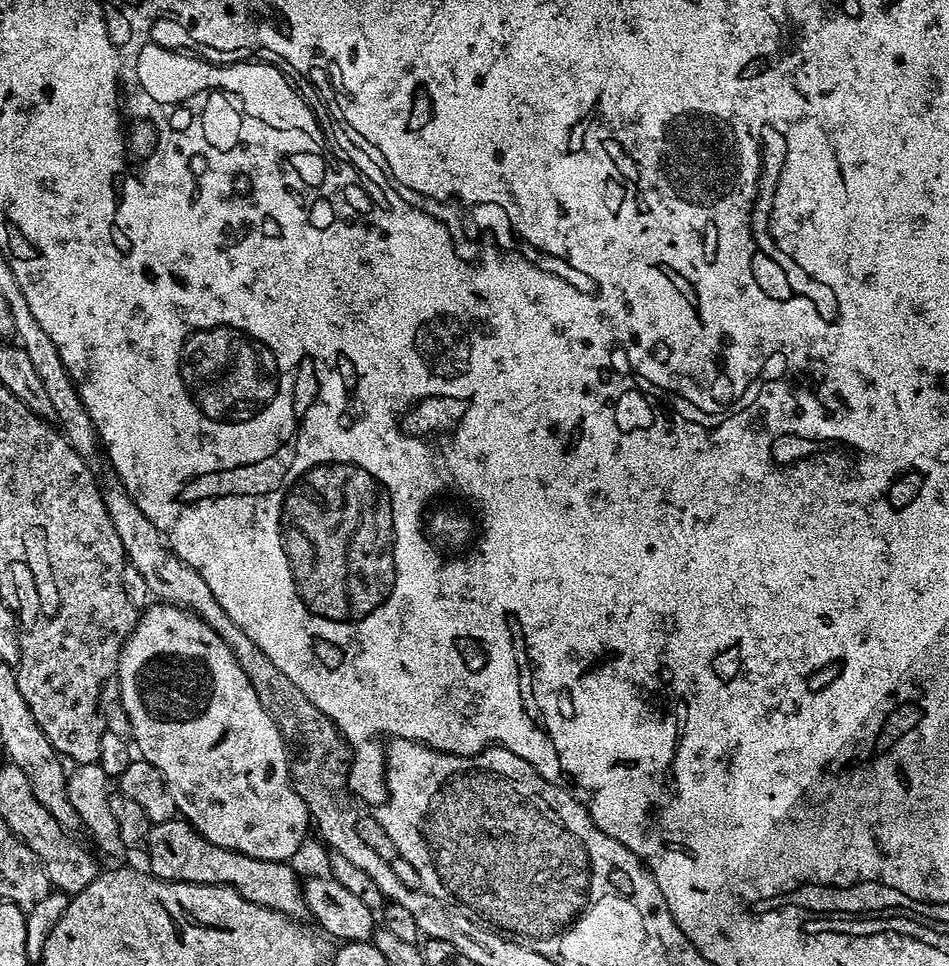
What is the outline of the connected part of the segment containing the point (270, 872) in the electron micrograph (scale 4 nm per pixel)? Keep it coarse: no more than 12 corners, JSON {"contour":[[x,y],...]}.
{"contour":[[183,818],[153,824],[147,867],[160,880],[224,884],[305,915],[291,863],[214,846]]}

